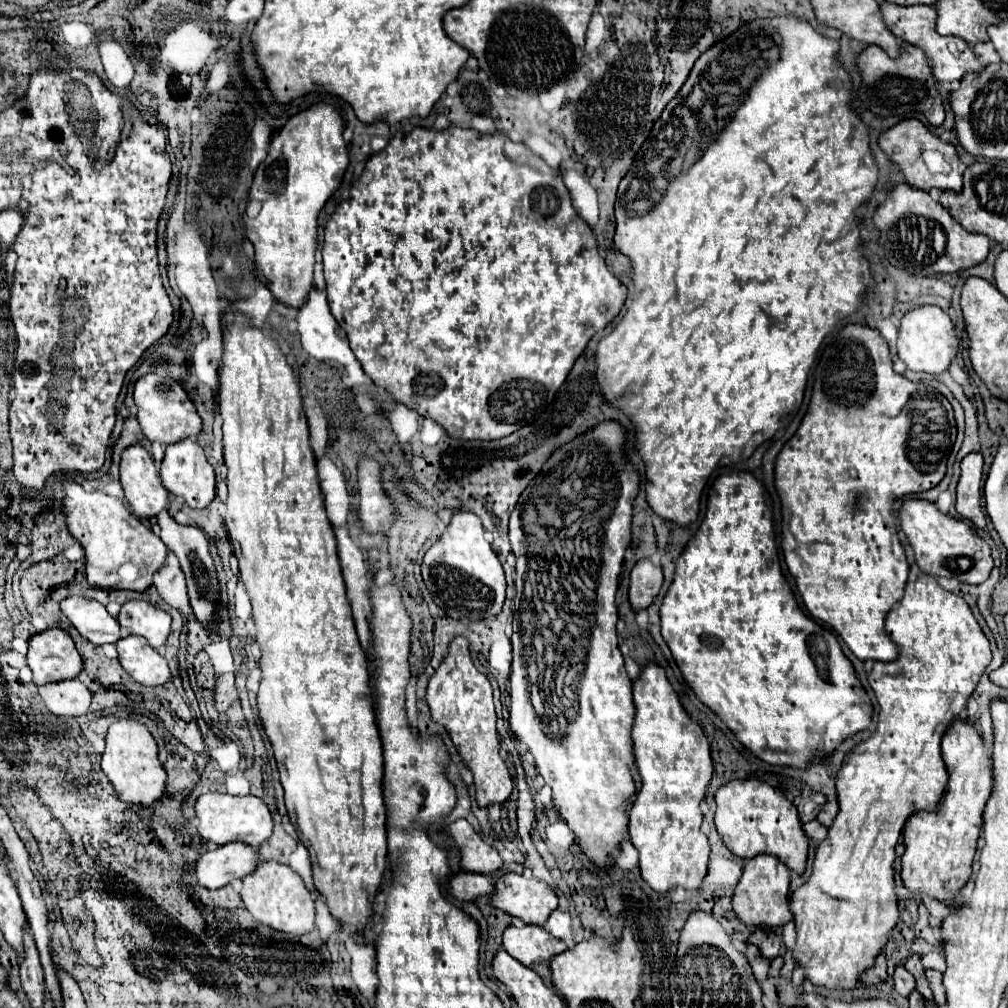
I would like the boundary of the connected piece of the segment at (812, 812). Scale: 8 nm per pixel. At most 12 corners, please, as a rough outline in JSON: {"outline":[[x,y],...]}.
{"outline":[[821,793],[809,797],[795,797],[801,821],[815,819],[823,807],[825,797]]}

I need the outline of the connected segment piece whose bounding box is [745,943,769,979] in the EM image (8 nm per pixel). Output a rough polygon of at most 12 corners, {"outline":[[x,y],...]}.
{"outline":[[751,943],[745,949],[753,975],[763,979],[769,961]]}

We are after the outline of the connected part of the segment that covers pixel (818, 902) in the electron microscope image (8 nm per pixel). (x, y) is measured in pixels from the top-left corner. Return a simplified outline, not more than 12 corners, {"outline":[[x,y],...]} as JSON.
{"outline":[[921,573],[875,663],[877,729],[791,895],[795,961],[851,989],[897,923],[895,845],[935,809],[941,737],[991,661]]}

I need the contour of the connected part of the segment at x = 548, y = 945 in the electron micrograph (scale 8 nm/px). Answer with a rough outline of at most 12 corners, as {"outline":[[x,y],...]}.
{"outline":[[539,925],[507,927],[503,947],[541,977],[567,949]]}

